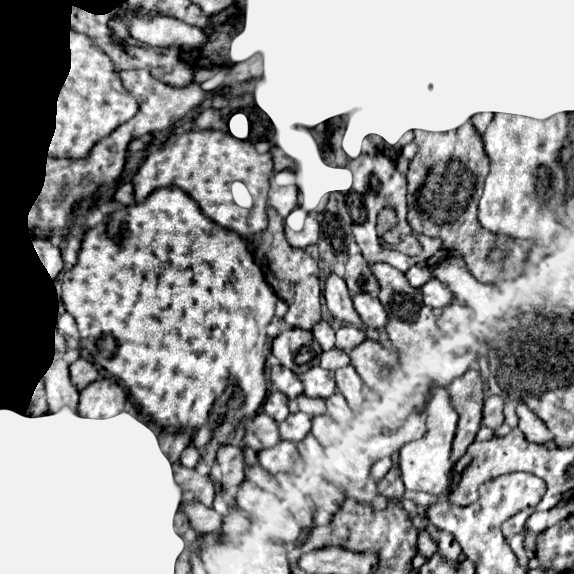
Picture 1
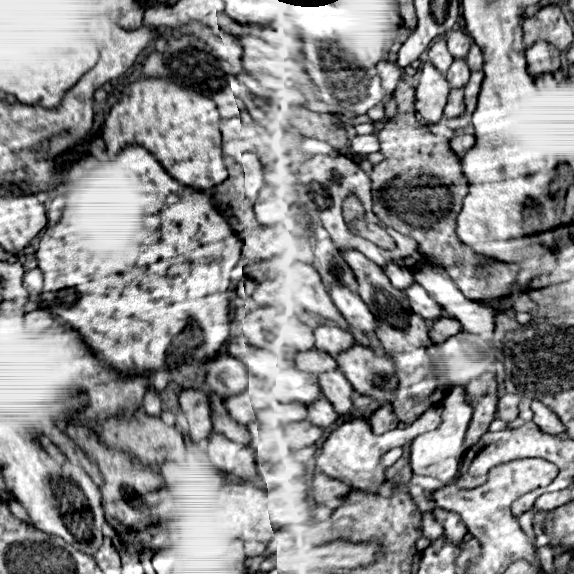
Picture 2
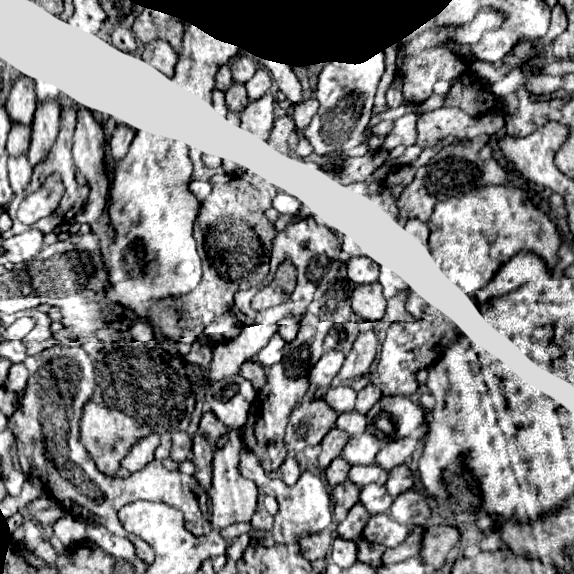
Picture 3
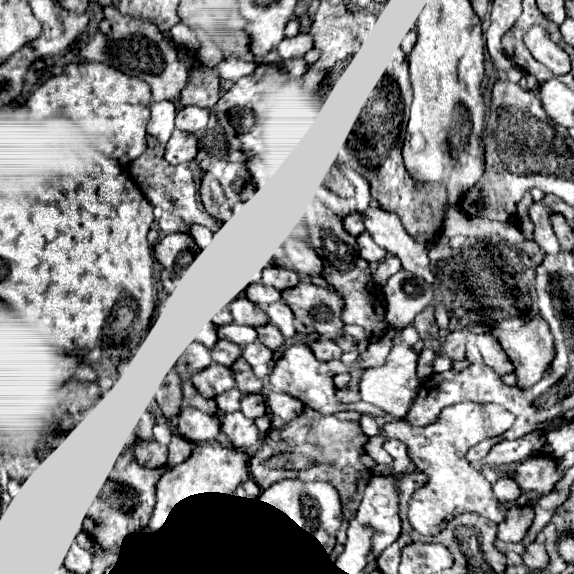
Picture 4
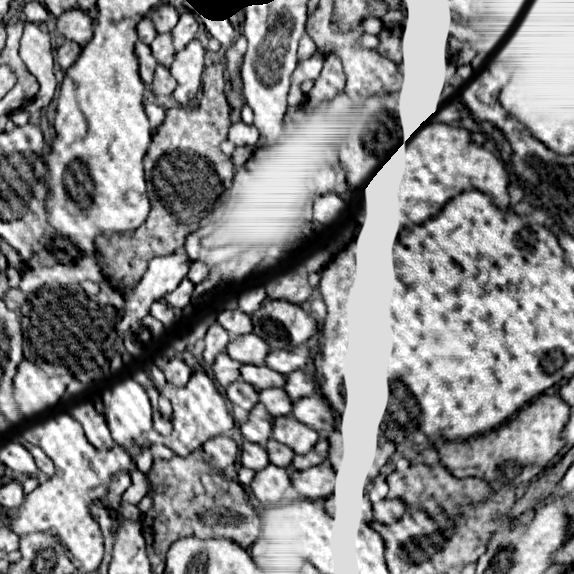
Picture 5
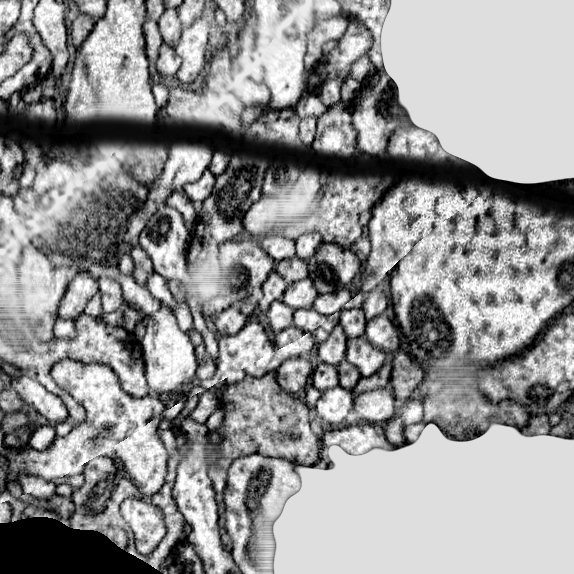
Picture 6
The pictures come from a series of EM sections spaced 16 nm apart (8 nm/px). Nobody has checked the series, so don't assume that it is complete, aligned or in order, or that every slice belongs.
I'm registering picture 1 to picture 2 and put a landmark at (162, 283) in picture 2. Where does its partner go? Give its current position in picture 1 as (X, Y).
(201, 334)

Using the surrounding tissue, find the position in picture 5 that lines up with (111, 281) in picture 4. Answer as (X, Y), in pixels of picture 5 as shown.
(417, 365)

